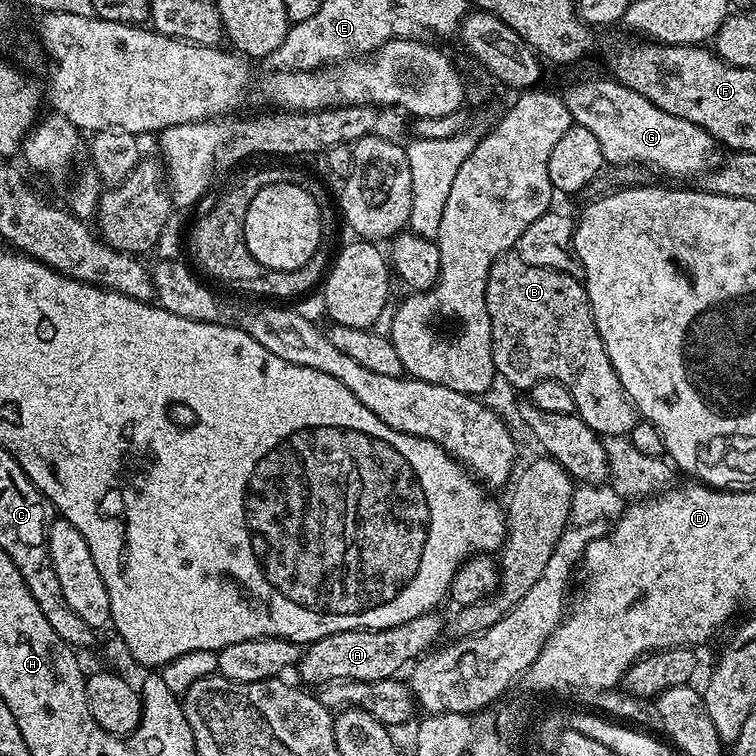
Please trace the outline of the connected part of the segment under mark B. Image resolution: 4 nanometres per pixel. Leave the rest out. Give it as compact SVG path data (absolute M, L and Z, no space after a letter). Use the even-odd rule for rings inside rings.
M515 254L499 256L490 266L486 282L486 310L490 314L492 357L501 381L530 390L536 376L555 376L570 390L576 415L601 438L628 436L634 430L636 407L606 354L606 346L602 346L588 291L577 277L535 268Z

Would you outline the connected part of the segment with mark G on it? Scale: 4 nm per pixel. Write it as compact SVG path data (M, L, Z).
M615 78L607 79L576 84L568 93L563 93L562 99L570 110L573 125L590 130L590 134L598 138L598 146L602 146L602 154L609 165L645 164L668 176L697 177L713 167L712 155L718 151L718 145L704 128L684 118L674 118L674 114L666 114L666 110L658 110L658 106L642 98L638 90L630 90Z

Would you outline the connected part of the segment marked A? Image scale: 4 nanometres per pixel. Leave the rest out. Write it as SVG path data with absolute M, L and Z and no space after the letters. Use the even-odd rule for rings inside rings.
M427 612L410 622L402 622L402 626L342 630L321 640L313 640L303 649L298 663L300 676L305 680L303 683L319 686L335 680L391 680L399 673L396 672L399 668L407 669L437 643L435 640L440 631L446 628L445 621L443 624L438 617L436 612Z

